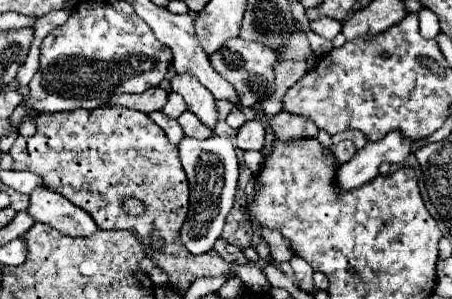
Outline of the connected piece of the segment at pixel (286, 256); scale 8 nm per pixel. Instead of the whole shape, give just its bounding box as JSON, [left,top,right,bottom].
[260,226,294,263]

